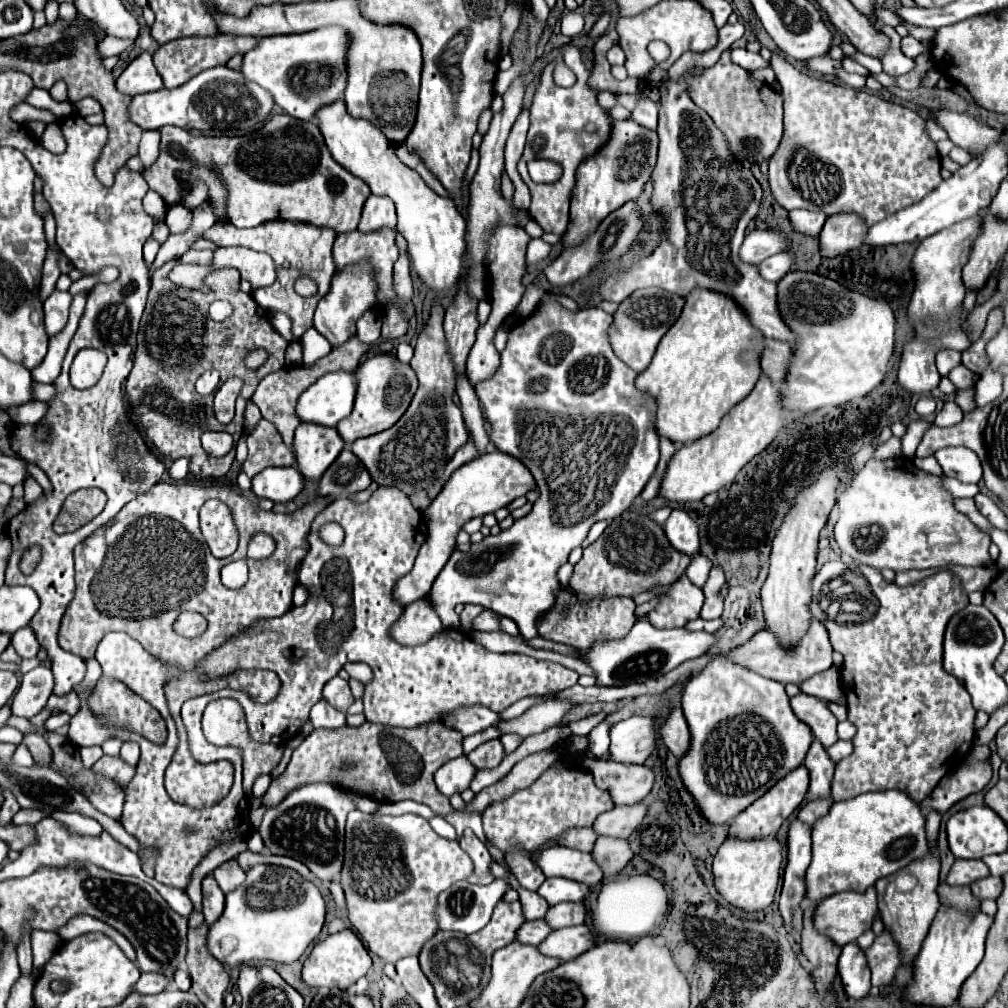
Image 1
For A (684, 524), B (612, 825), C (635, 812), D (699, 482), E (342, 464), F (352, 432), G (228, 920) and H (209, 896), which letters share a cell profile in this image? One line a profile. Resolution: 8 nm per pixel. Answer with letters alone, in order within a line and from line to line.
A
B C
D
E
F
G
H

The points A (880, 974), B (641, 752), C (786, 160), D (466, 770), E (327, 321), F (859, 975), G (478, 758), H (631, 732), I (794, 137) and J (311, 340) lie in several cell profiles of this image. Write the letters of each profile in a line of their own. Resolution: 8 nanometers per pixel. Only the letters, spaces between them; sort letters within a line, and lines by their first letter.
A
B H
C I
D
E
F
G
J

